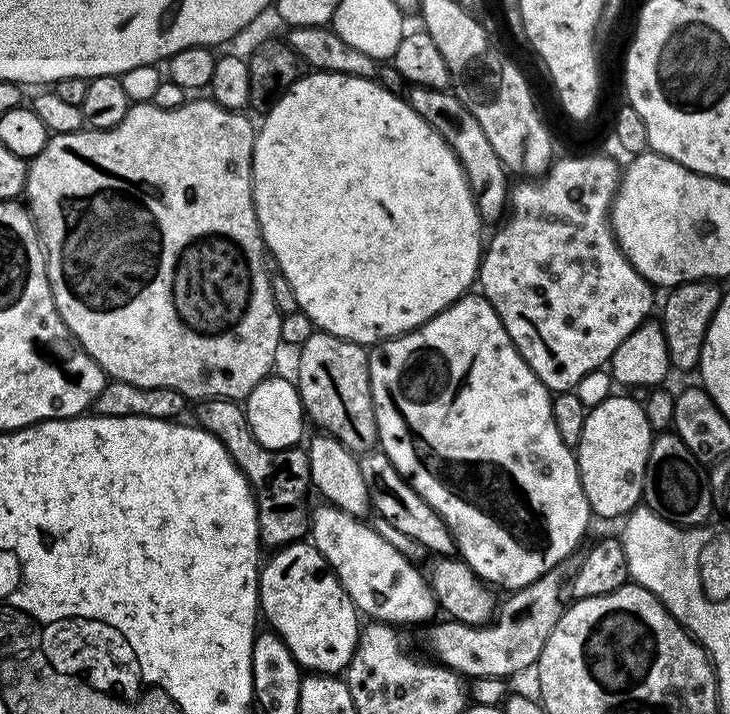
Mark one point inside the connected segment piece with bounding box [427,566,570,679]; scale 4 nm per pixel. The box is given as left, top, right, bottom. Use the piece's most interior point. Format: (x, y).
(512, 641)

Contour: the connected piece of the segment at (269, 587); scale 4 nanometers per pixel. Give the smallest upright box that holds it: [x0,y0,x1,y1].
[258,542,362,674]

